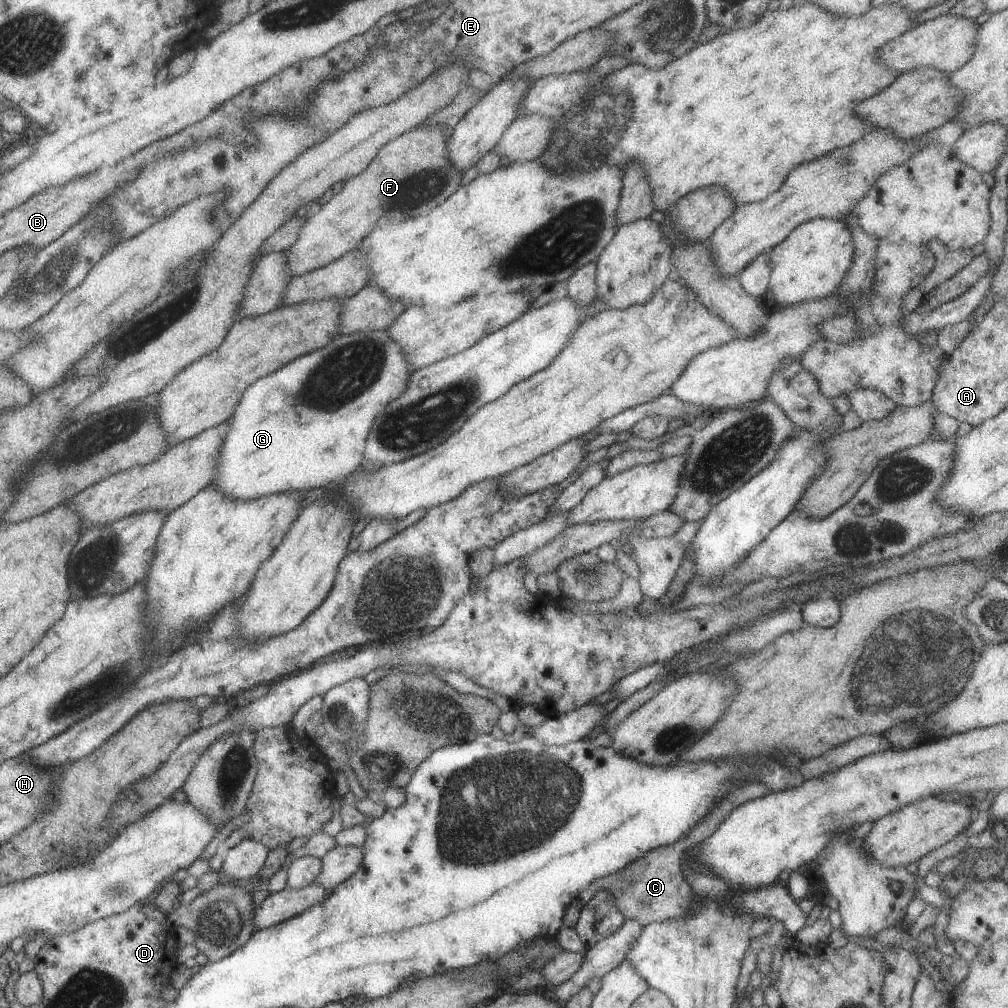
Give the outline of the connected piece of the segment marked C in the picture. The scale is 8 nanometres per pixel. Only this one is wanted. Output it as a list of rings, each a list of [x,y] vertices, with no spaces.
[[[745,784],[743,788],[731,792],[731,796],[724,796],[718,805],[714,806],[714,810],[702,819],[685,838],[678,839],[672,845],[647,851],[640,859],[630,862],[624,869],[601,879],[595,879],[578,894],[580,903],[585,904],[596,892],[606,890],[614,896],[616,907],[625,919],[637,919],[643,926],[653,921],[687,916],[694,901],[691,887],[686,883],[680,867],[685,850],[698,845],[705,837],[711,835],[737,805],[761,797],[761,794],[763,794],[763,784]]]

